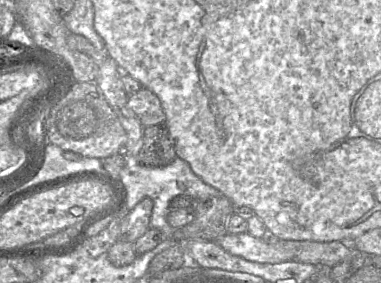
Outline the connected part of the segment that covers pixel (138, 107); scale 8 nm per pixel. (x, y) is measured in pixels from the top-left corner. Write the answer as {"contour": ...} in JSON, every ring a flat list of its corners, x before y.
{"contour":[[142,87,138,92,128,97,127,105,144,128,165,124,166,115,161,102,151,90]]}

